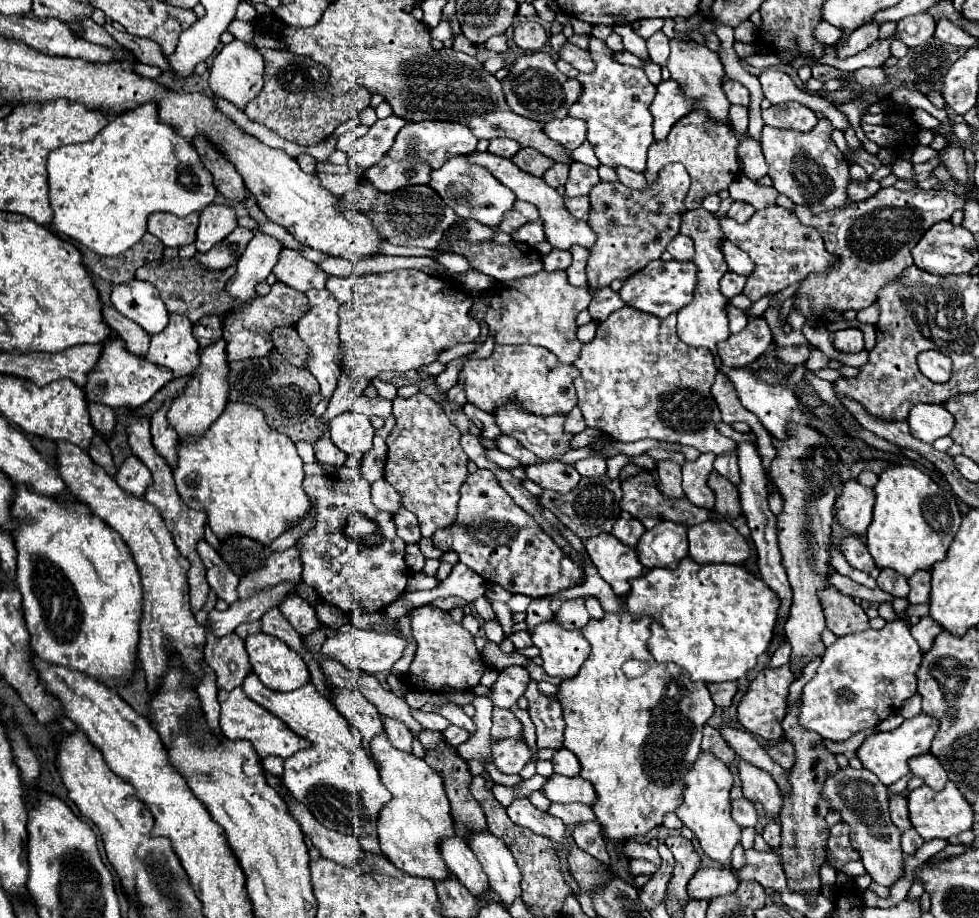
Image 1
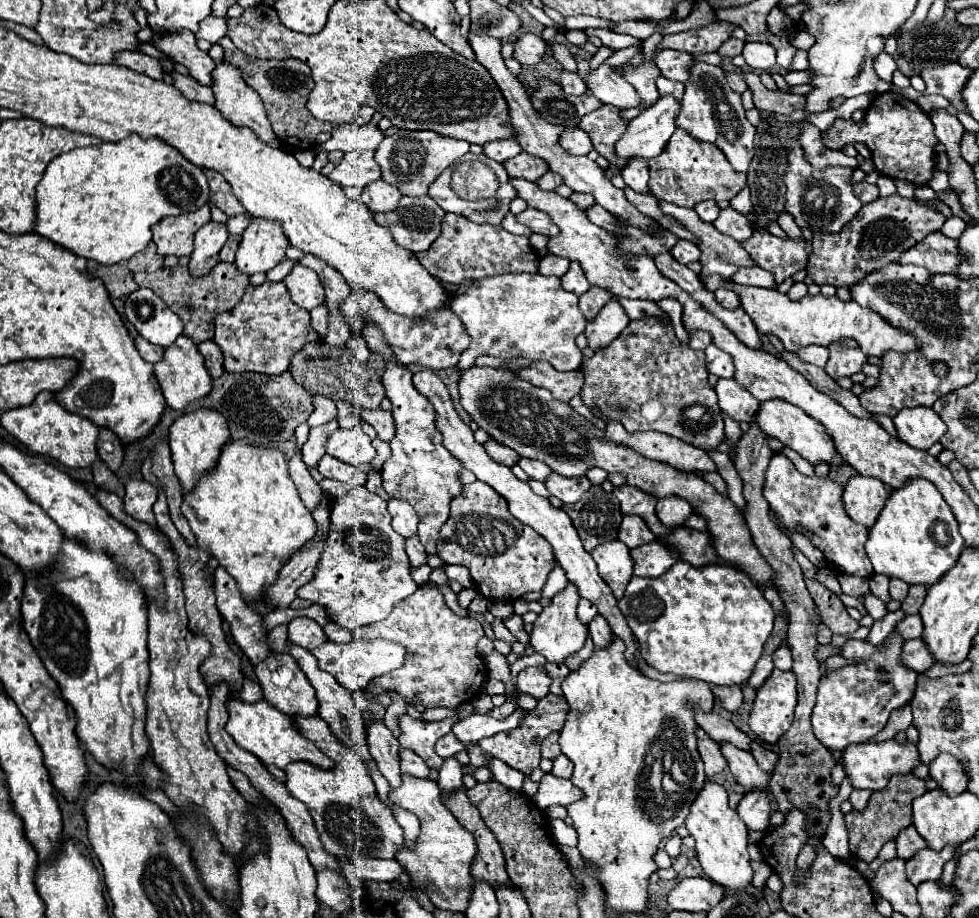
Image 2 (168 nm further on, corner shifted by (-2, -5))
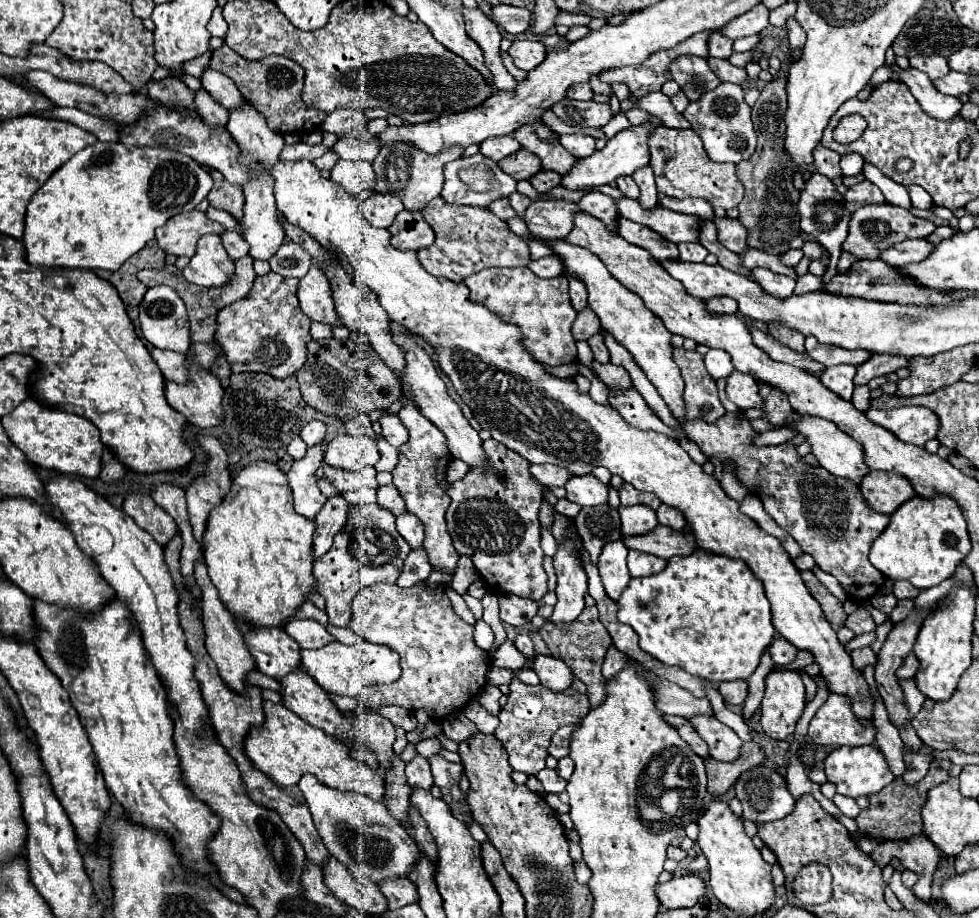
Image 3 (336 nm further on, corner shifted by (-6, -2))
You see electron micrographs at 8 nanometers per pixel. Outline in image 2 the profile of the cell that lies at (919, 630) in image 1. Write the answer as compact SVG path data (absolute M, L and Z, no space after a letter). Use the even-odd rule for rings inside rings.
M921 638L917 640L909 640L903 644L901 648L901 664L907 666L909 670L921 674L925 672L931 664L933 664L933 656L929 654L929 648L925 646L925 642Z

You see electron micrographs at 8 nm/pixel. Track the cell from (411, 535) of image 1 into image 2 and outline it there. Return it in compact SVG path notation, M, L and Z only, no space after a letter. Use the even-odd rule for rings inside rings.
M417 536L407 538L407 556L409 556L411 568L419 568L419 566L427 564L427 552L425 552L425 548Z

